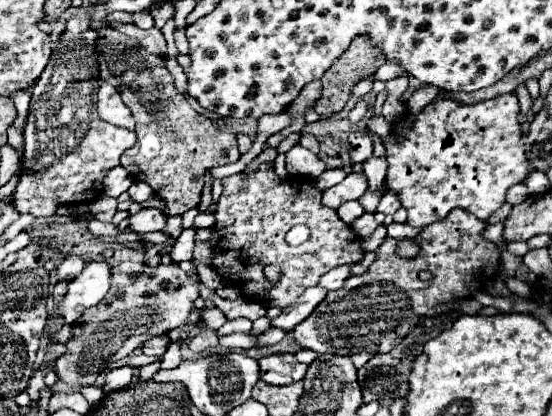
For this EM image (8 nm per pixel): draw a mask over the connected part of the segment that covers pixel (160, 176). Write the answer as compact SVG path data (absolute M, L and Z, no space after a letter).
M92 22L98 32L98 64L100 78L110 82L122 96L136 120L136 144L122 154L122 166L128 174L150 184L156 196L164 200L166 216L180 216L196 208L204 188L204 174L222 164L238 162L238 142L234 134L218 130L206 116L198 114L188 100L174 88L174 78L164 66L164 58L144 50L138 40Z

